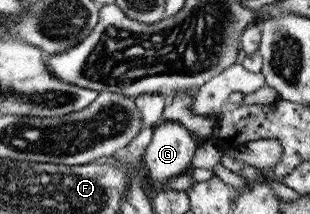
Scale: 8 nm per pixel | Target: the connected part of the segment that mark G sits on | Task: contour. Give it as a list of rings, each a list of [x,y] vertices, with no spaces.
[[[163,121],[152,128],[151,140],[143,154],[143,170],[156,182],[164,185],[181,175],[190,165],[196,144],[186,128]]]

